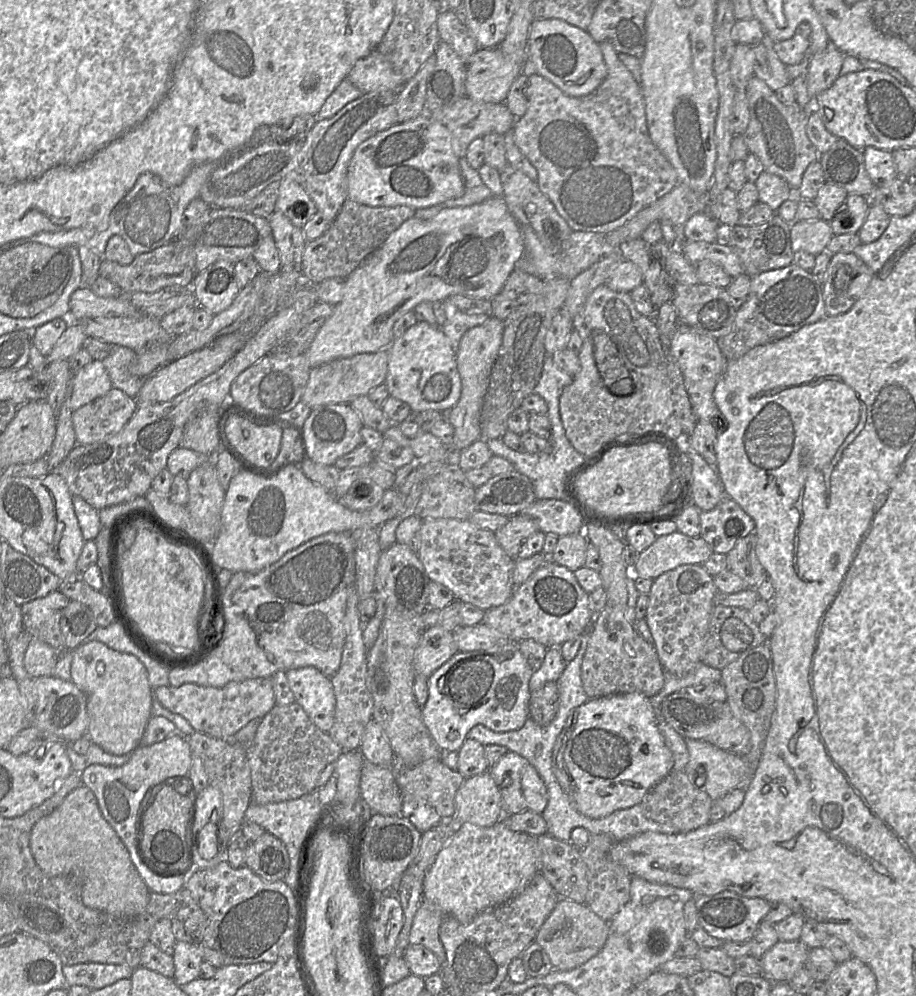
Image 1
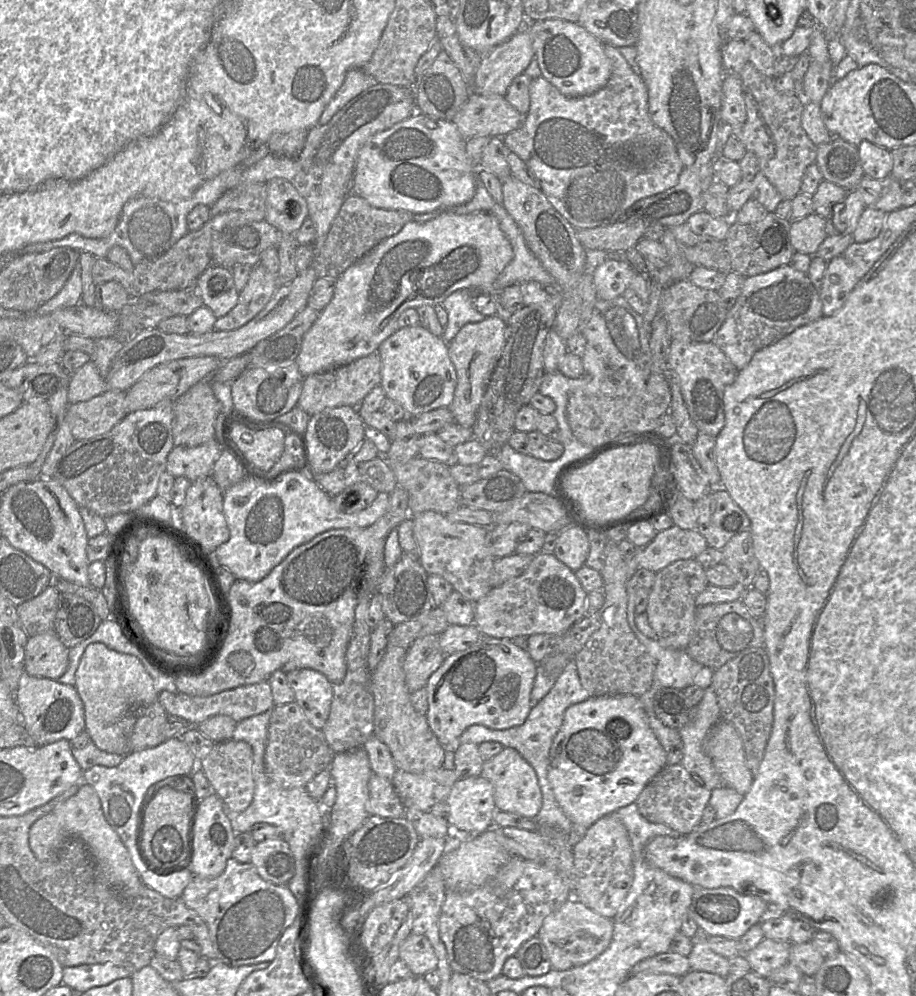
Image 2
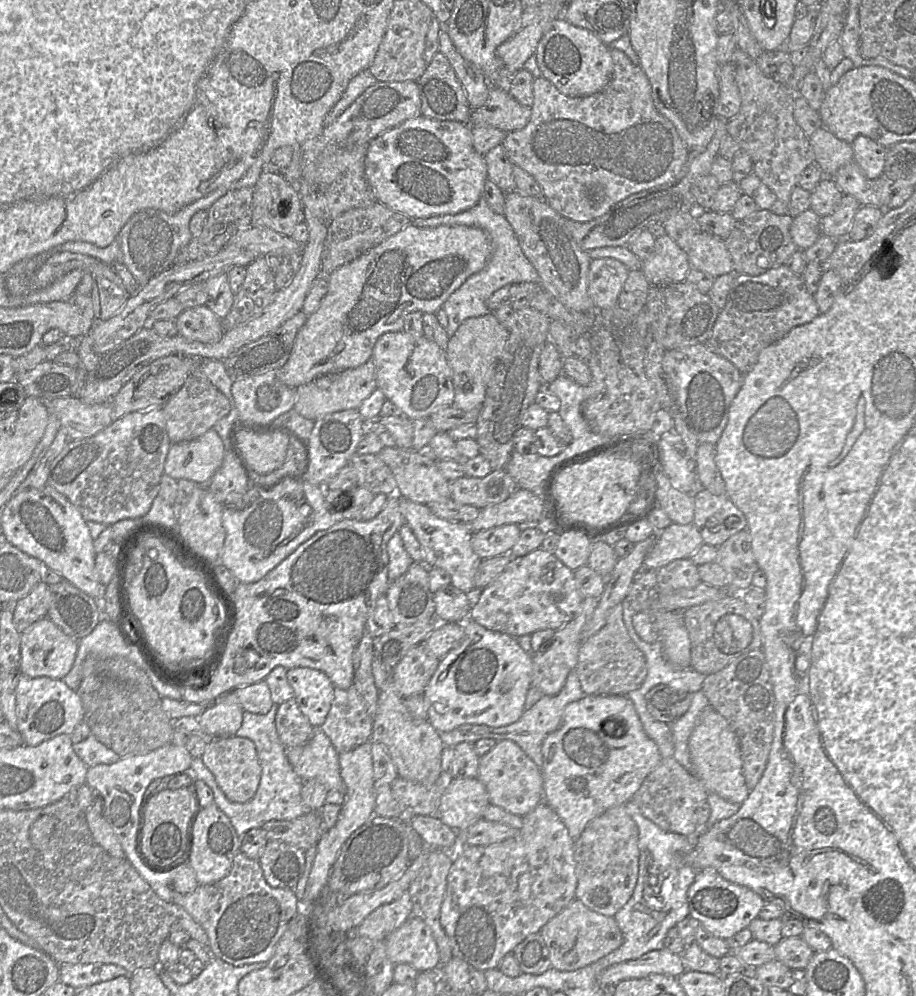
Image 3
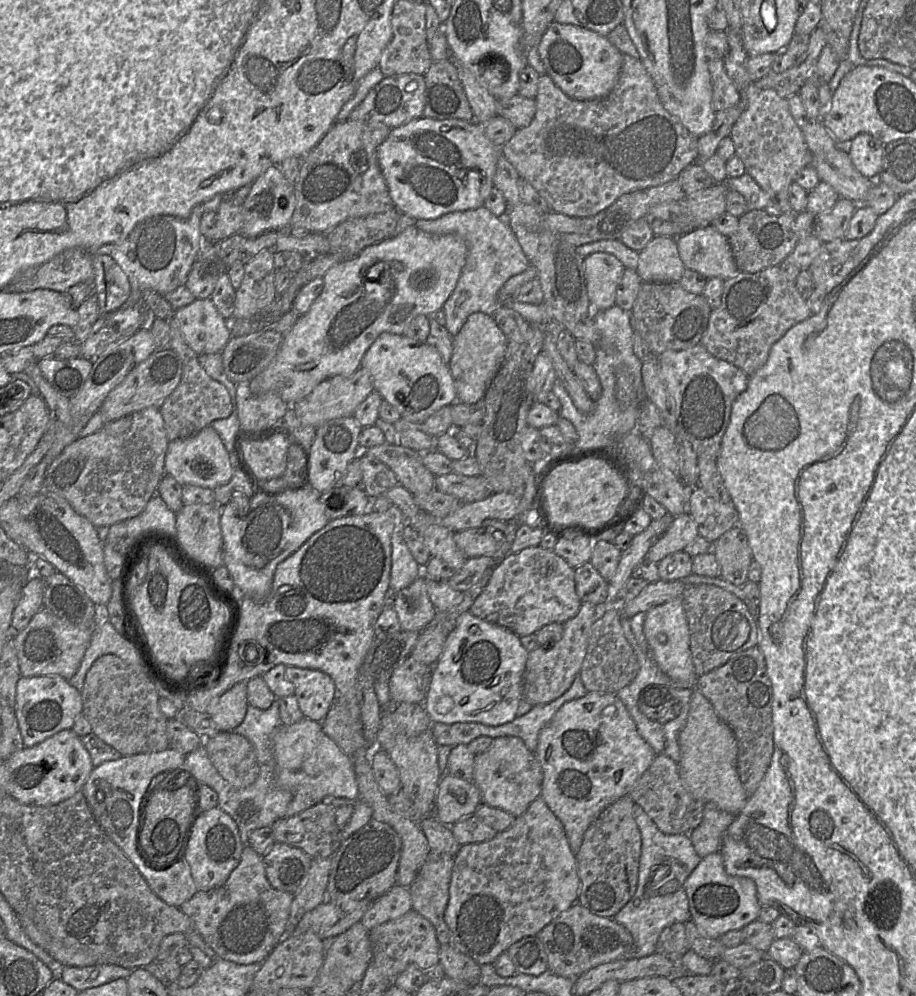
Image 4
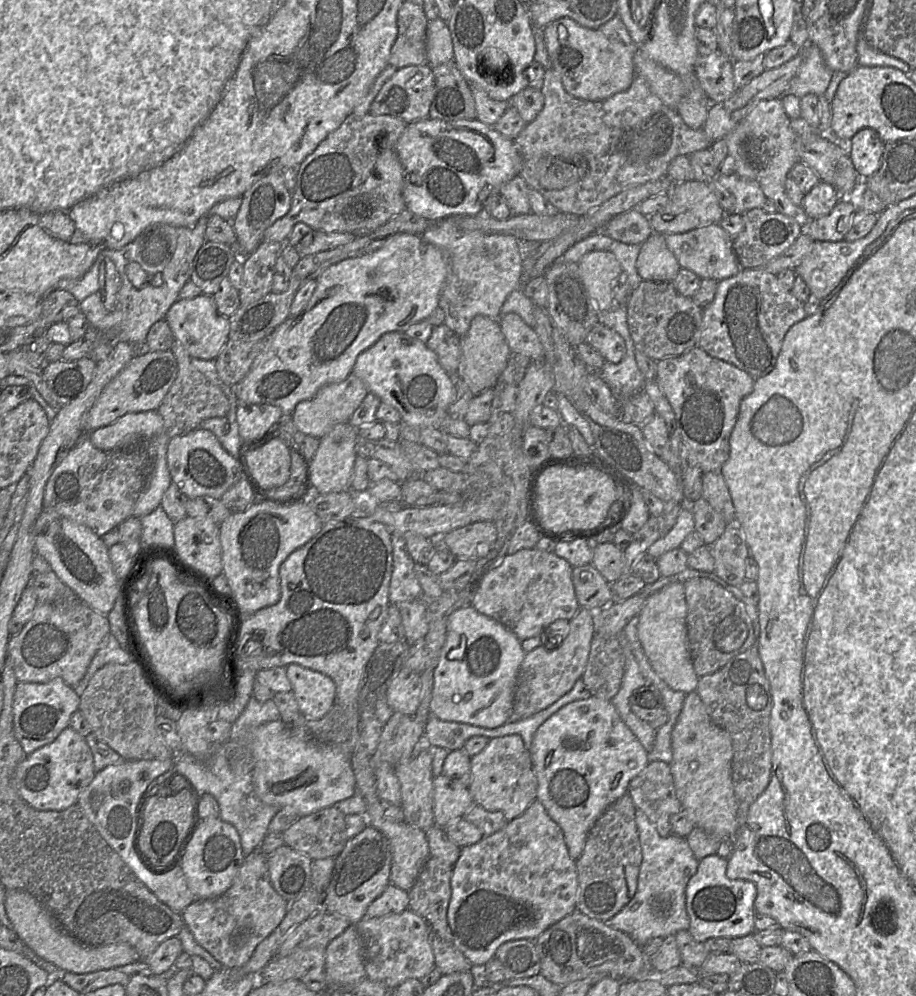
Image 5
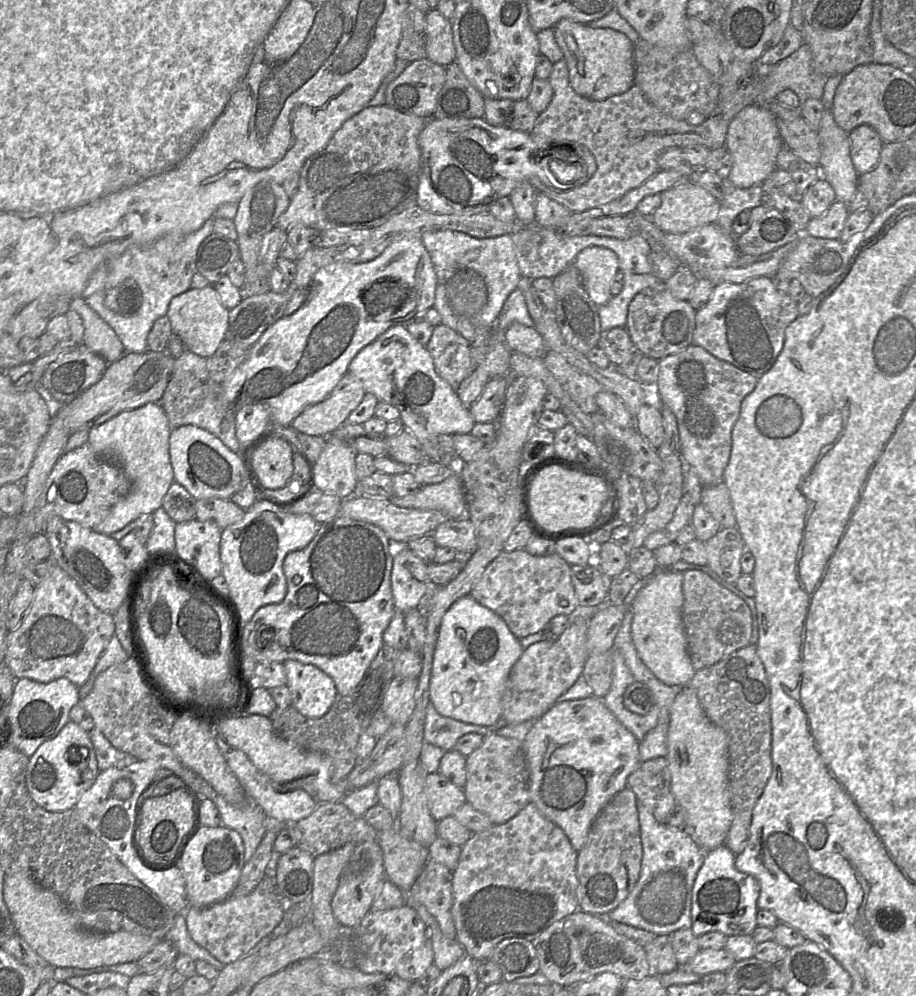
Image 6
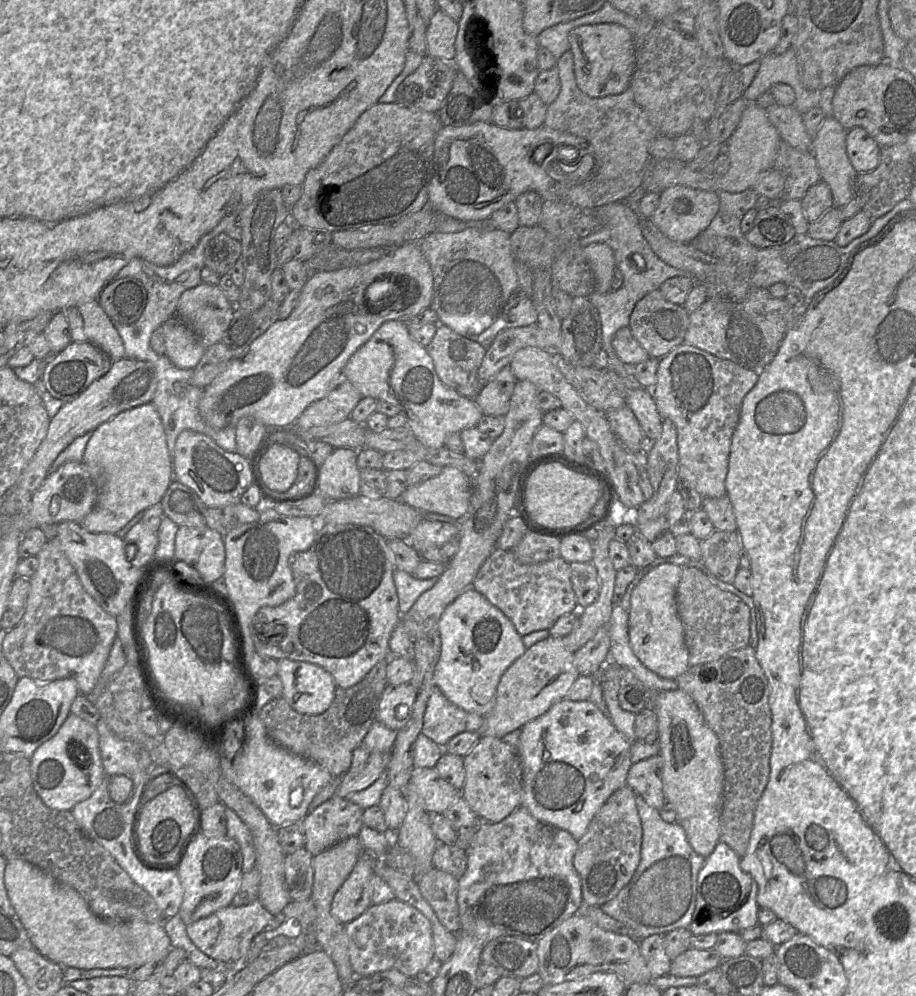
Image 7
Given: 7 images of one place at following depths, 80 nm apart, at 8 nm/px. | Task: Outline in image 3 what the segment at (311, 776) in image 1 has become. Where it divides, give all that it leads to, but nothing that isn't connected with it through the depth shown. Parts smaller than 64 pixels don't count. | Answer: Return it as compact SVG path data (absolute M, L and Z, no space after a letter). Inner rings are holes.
M295 697L279 705L275 725L285 749L307 744L315 732L315 728L301 712Z

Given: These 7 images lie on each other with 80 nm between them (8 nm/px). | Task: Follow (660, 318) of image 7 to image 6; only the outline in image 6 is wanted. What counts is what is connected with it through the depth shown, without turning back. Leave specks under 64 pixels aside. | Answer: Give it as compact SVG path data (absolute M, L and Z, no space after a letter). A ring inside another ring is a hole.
M659 282L634 296L628 307L625 328L642 355L661 360L668 355L677 354L693 344L696 312L688 300L676 299L665 282Z

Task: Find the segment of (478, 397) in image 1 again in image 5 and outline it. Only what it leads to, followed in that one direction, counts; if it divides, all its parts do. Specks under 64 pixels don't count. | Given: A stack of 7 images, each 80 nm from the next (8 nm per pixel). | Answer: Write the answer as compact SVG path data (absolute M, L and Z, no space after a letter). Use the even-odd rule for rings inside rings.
M477 315L472 319L468 332L461 337L461 358L455 380L464 381L474 396L479 395L495 386L507 365L510 353L498 319Z

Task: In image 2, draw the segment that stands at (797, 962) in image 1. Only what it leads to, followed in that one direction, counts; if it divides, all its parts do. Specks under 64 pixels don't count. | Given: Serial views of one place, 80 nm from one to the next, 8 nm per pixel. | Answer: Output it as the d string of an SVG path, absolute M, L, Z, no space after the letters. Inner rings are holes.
M764 939L753 950L743 953L751 966L751 972L767 978L772 971L789 963L791 942Z

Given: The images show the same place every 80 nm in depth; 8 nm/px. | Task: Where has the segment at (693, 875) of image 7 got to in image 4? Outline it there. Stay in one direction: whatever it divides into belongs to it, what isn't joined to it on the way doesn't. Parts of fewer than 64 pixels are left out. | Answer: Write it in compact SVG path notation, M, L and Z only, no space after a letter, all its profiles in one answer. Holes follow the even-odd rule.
M637 803L633 816L641 832L641 856L637 888L629 900L632 906L623 917L637 939L637 952L641 946L652 955L657 950L656 943L663 929L691 919L685 882L702 858L696 853L689 834L662 832Z

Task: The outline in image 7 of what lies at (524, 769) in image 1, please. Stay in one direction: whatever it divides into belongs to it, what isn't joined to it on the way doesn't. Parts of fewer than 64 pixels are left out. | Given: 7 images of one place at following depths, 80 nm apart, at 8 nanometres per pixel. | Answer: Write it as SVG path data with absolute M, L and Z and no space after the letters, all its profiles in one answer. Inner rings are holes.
M484 735L463 757L463 762L465 783L461 796L482 821L500 822L521 806L523 770L516 746L499 737Z

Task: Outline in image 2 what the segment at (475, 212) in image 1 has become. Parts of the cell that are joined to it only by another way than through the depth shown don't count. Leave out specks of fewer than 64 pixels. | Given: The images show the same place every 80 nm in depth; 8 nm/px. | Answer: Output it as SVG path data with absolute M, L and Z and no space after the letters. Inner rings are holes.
M445 212L428 222L419 223L414 220L409 221L397 234L380 242L370 252L347 268L336 278L334 294L331 301L320 312L316 321L302 338L300 352L295 359L300 373L306 377L314 373L319 373L338 366L349 364L356 359L377 352L379 345L399 329L398 319L400 315L409 308L417 309L423 305L431 305L434 307L437 304L441 304L453 292L462 289L469 289L477 291L478 293L489 293L491 295L497 294L498 292L495 289L495 282L512 258L513 249L510 242L500 229L496 218L489 213L475 212L459 215L452 212Z

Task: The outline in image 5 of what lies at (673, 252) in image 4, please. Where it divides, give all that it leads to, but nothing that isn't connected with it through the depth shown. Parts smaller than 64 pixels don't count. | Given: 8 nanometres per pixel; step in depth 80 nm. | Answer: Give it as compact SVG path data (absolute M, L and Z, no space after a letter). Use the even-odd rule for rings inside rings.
M652 233L641 245L636 270L643 281L671 283L680 268L674 254L666 245L664 235Z

